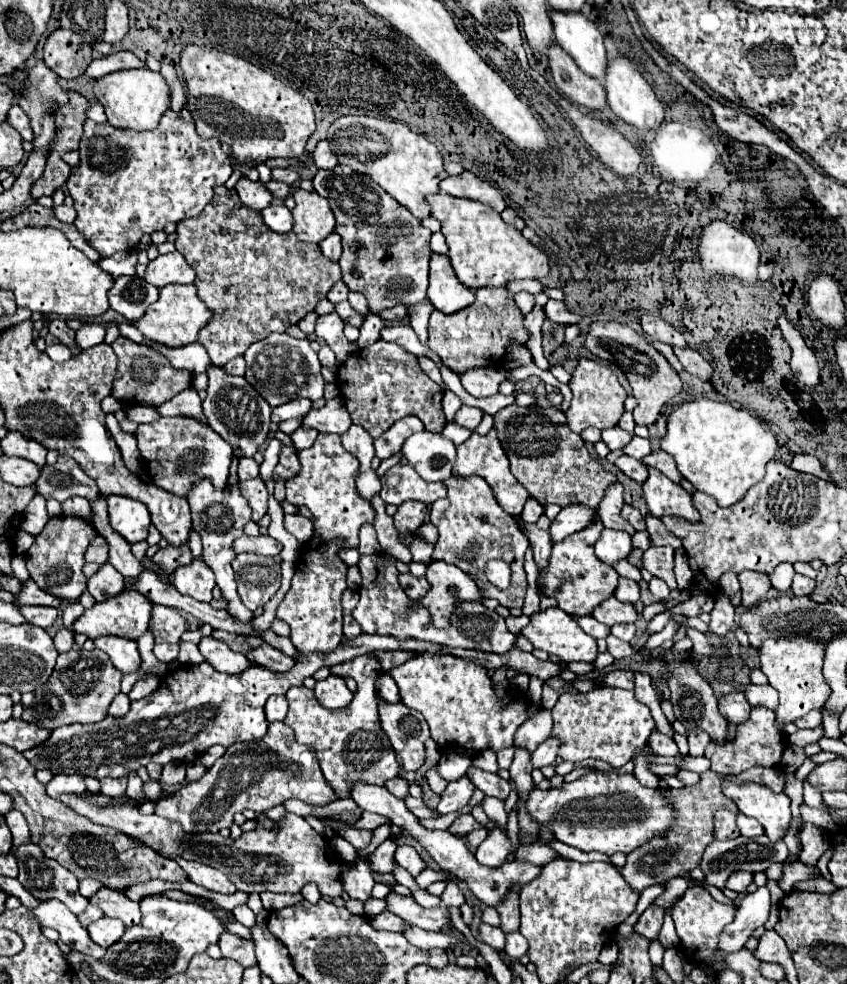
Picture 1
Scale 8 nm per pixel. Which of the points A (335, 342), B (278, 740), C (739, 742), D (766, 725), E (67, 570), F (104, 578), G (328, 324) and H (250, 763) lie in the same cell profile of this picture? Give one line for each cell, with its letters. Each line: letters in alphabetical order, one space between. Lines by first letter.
A G
B H
C D
E
F

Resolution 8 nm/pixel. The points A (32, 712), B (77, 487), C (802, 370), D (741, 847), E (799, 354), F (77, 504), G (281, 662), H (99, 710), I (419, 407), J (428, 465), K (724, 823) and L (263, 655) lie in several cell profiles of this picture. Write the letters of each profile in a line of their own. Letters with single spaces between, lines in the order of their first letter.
A H
B
C E
D
F
G L
I
J
K

